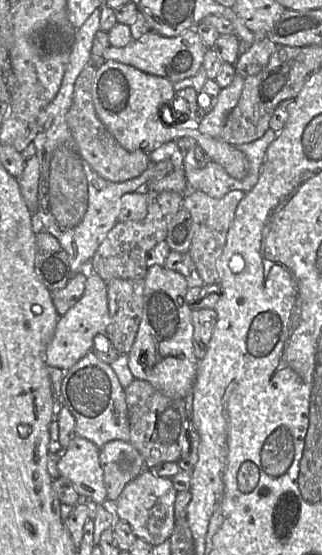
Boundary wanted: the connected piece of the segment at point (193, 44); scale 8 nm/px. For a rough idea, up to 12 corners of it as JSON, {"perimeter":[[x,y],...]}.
{"perimeter":[[150,29],[102,59],[175,83],[199,71],[207,49],[195,29]]}

